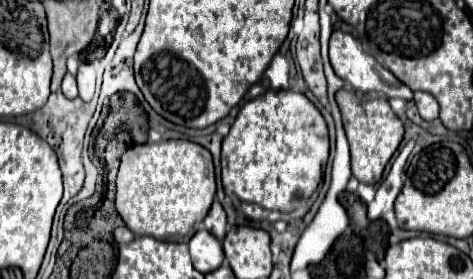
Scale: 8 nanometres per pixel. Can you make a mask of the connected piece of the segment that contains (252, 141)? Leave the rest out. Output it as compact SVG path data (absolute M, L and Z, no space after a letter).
M265 91L247 101L221 147L221 181L233 207L253 221L301 219L317 199L329 157L323 115L297 91Z

